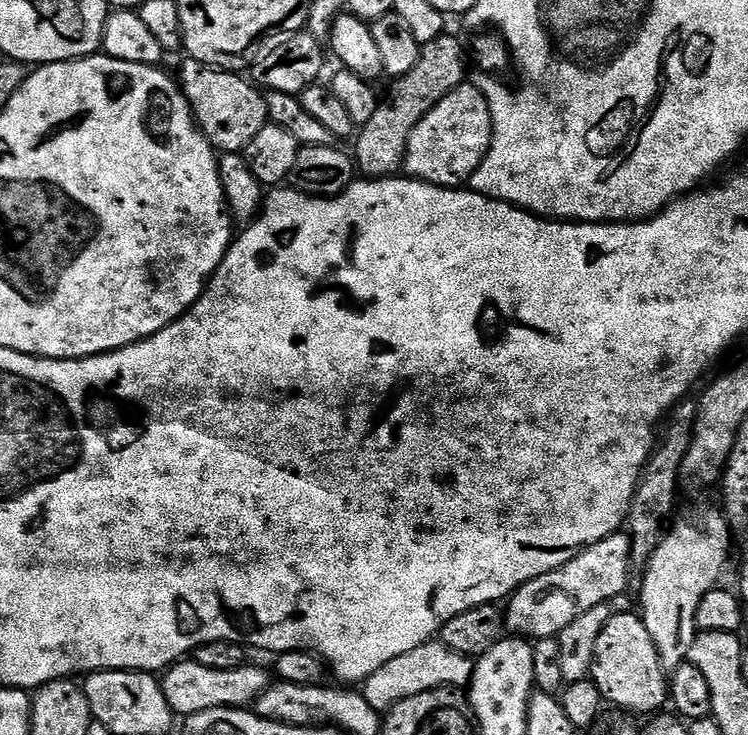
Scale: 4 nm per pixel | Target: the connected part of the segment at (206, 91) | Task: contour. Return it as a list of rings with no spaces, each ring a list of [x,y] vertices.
[[[191,58],[185,59],[180,68],[178,83],[182,94],[192,107],[197,125],[217,153],[243,153],[244,147],[258,135],[264,124],[269,123],[265,93],[251,79],[236,72],[225,72],[223,68],[210,68],[207,64]]]

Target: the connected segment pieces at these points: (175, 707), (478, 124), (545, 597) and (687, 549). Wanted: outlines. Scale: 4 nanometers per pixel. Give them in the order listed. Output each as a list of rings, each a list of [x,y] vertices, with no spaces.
[[[184,658],[163,673],[160,688],[164,691],[164,698],[173,713],[180,718],[187,718],[200,711],[215,708],[247,709],[255,705],[258,694],[262,694],[262,690],[266,690],[270,683],[269,669],[267,672],[264,668],[248,667],[241,666],[234,670],[210,670],[207,666],[198,666],[194,658]]]
[[[465,82],[459,84],[454,90],[450,90],[450,94],[446,94],[446,98],[442,98],[442,102],[438,102],[438,106],[434,106],[434,110],[430,110],[430,114],[426,114],[426,118],[422,118],[418,126],[414,126],[410,134],[408,152],[404,156],[403,171],[411,179],[422,180],[425,184],[437,184],[440,188],[459,188],[471,181],[480,163],[487,158],[491,145],[490,106],[484,95],[476,89],[475,83]]]
[[[623,531],[583,548],[564,567],[542,574],[542,578],[534,578],[512,593],[506,604],[507,631],[532,642],[559,637],[560,631],[574,622],[578,614],[586,614],[586,610],[594,610],[594,606],[612,602],[627,586],[631,560],[632,542]]]
[[[719,507],[706,509],[696,521],[680,520],[674,524],[656,541],[655,548],[643,565],[638,607],[646,634],[650,634],[654,650],[658,650],[660,667],[668,674],[685,663],[690,642],[696,637],[698,602],[721,583],[720,567],[728,560],[730,533],[728,518]]]

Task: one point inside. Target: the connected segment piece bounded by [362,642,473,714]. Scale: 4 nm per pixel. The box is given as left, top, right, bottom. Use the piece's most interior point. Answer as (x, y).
(432, 665)

